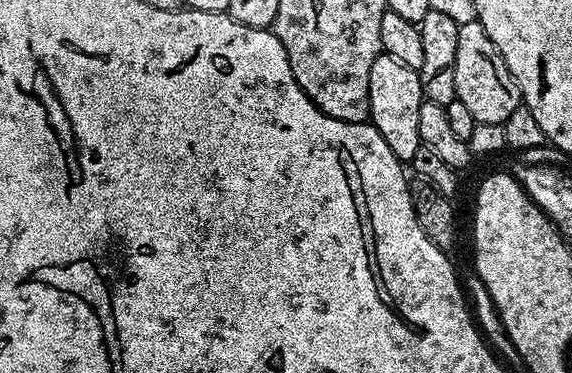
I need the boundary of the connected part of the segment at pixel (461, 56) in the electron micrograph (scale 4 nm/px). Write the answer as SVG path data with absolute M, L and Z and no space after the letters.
M474 20L459 26L459 48L455 48L453 71L457 101L468 108L477 123L503 124L515 108L523 105L519 88L507 64L503 64L503 56L491 44L481 22Z

